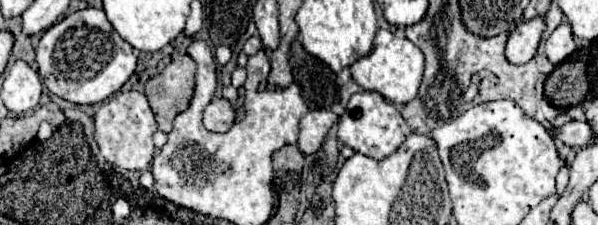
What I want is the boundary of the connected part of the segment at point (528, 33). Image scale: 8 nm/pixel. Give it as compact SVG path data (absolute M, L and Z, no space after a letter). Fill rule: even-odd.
M541 17L517 23L507 39L507 49L505 49L507 61L513 65L531 61L533 55L537 53L543 31L545 31L545 21Z

